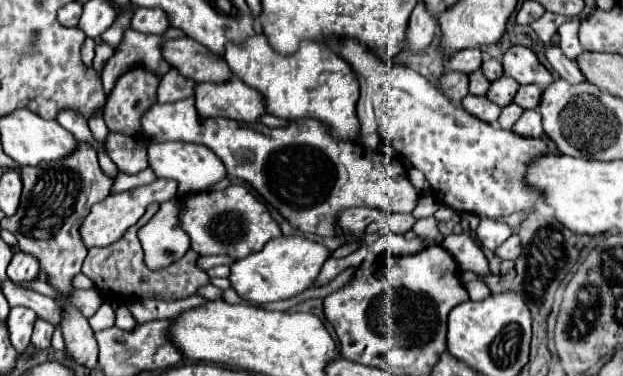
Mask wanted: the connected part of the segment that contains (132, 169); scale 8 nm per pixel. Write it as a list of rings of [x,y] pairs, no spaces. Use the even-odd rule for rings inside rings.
[[[109,131],[107,141],[101,145],[103,145],[103,151],[117,165],[119,173],[135,175],[135,173],[147,169],[147,147],[143,147],[143,145],[139,147],[139,143],[133,137]]]

